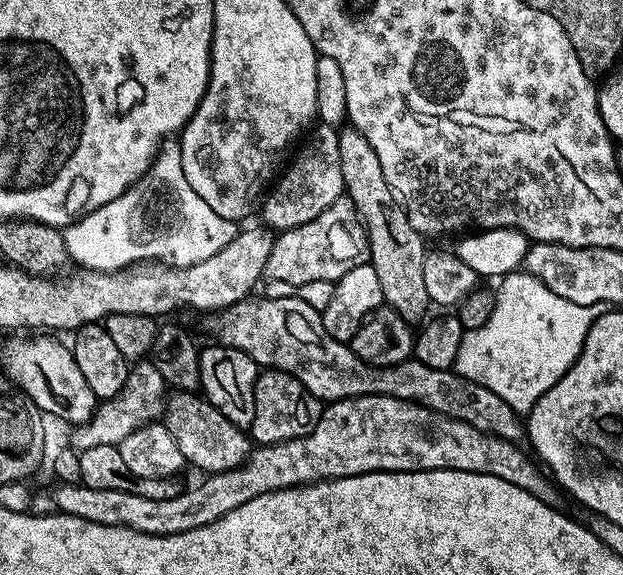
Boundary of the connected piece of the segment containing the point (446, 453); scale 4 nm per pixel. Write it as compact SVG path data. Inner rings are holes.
M362 395L352 399L337 399L328 402L324 406L317 425L305 437L297 437L284 443L256 446L241 466L235 467L231 471L217 471L208 474L204 478L207 479L204 483L199 483L196 487L189 488L188 491L187 488L180 490L177 497L169 497L165 501L137 497L137 493L129 493L121 489L93 489L77 483L59 483L56 486L57 489L54 488L53 494L56 508L64 515L81 517L85 521L97 525L137 529L141 533L150 535L189 533L189 529L201 529L201 525L209 525L213 521L225 517L225 513L237 509L237 505L245 505L245 501L253 501L253 497L261 497L261 493L280 491L290 487L304 487L306 483L322 483L325 479L340 479L374 471L485 473L493 477L501 477L505 481L525 489L525 493L537 497L543 503L558 504L560 492L557 490L556 484L542 470L539 472L535 468L536 460L530 454L528 455L512 440L490 435L481 429L473 429L473 425L469 425L465 421L457 421L448 415L431 411L419 403L410 403L392 395Z

